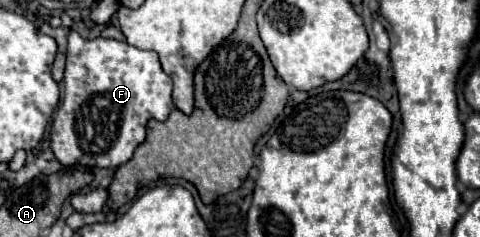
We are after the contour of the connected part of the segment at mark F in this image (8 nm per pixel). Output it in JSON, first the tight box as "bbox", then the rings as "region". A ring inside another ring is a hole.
{"bbox":[51,29,175,169],"region":[[[69,29],[69,47],[67,47],[67,67],[65,67],[65,91],[63,101],[53,115],[51,125],[51,149],[55,159],[65,169],[97,169],[97,167],[119,167],[127,163],[137,145],[145,141],[145,125],[149,119],[165,121],[175,109],[171,99],[171,79],[163,73],[157,53],[143,51],[129,43],[115,39],[83,39],[77,31]]]}

